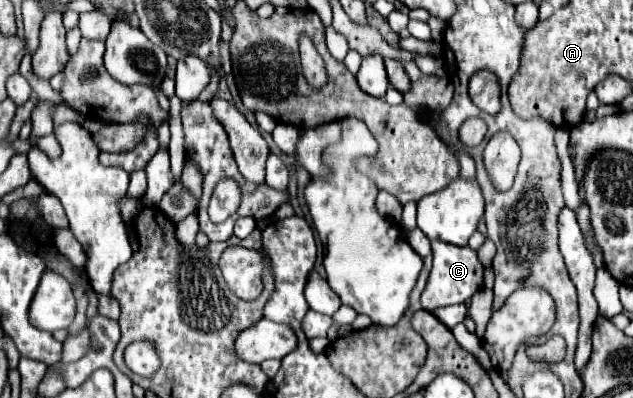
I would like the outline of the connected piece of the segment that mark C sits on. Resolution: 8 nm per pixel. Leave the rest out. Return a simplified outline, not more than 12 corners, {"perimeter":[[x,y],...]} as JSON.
{"perimeter":[[434,241],[422,309],[466,303],[484,267],[470,247]]}

